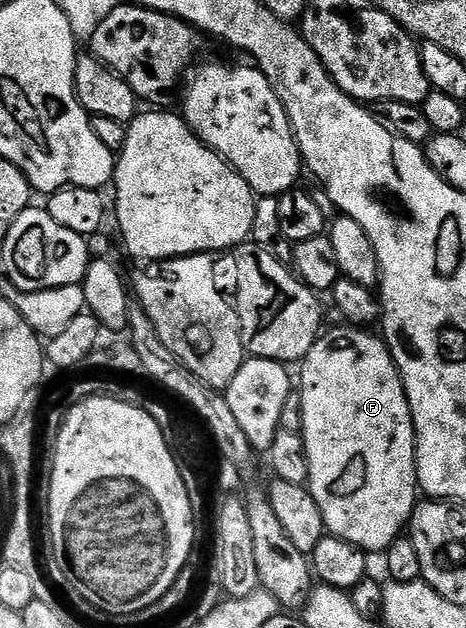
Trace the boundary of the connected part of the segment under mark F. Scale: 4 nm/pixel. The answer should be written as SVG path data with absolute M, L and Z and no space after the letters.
M349 325L341 326L336 328L335 331L328 332L329 330L327 330L325 333L319 334L318 339L312 345L312 349L300 363L300 368L302 367L300 390L302 392L302 412L304 413L301 436L308 453L308 477L310 478L308 490L312 493L312 497L324 517L329 534L338 535L344 541L362 548L367 553L373 553L373 551L382 553L395 539L403 534L404 528L409 524L411 515L414 514L416 500L420 495L418 452L414 450L414 422L412 421L406 390L402 384L402 375L398 372L394 358L390 356L389 347L377 334L375 334L376 336L370 335L374 333L369 330Z

